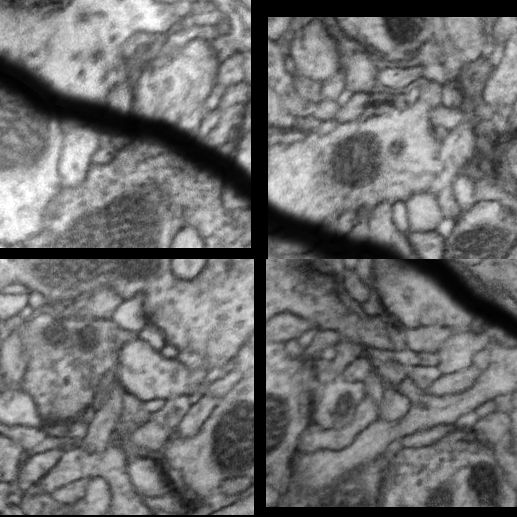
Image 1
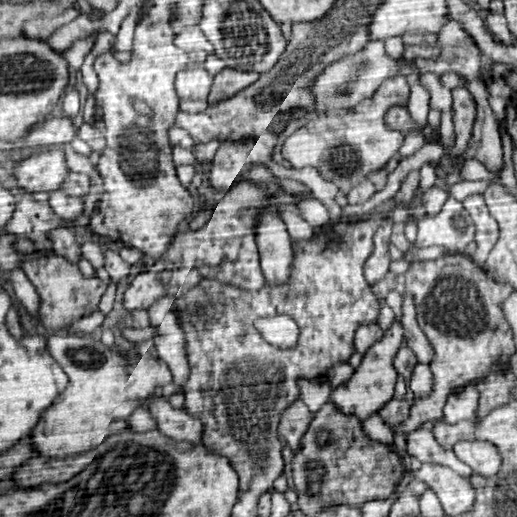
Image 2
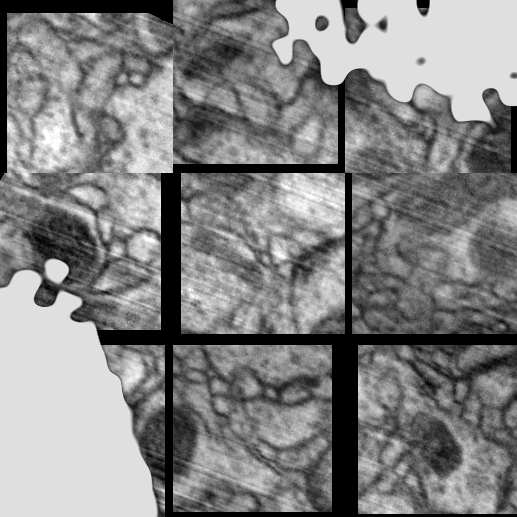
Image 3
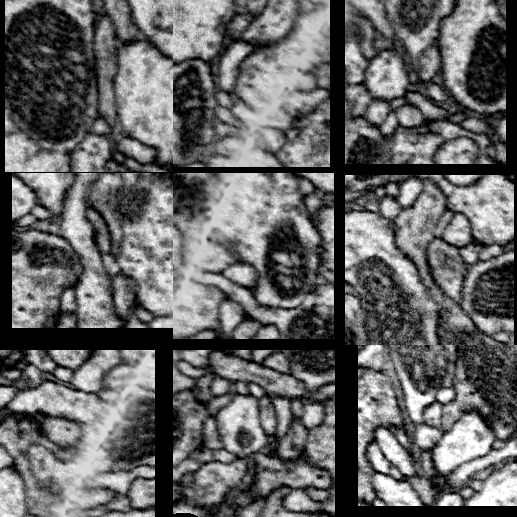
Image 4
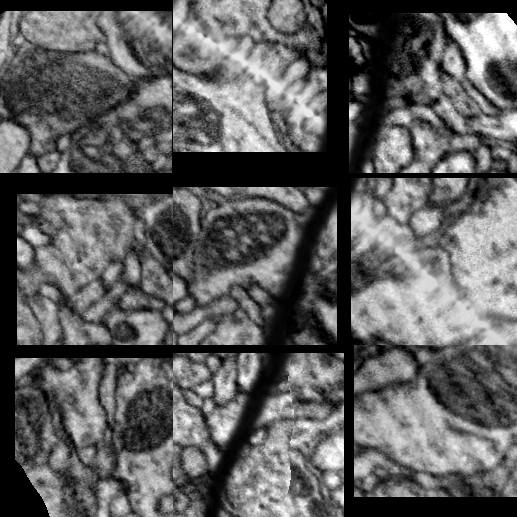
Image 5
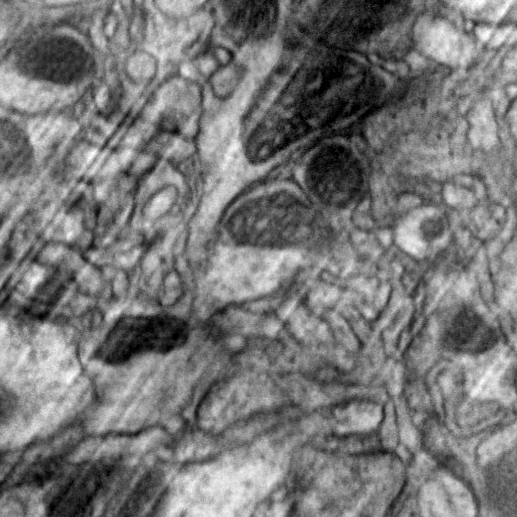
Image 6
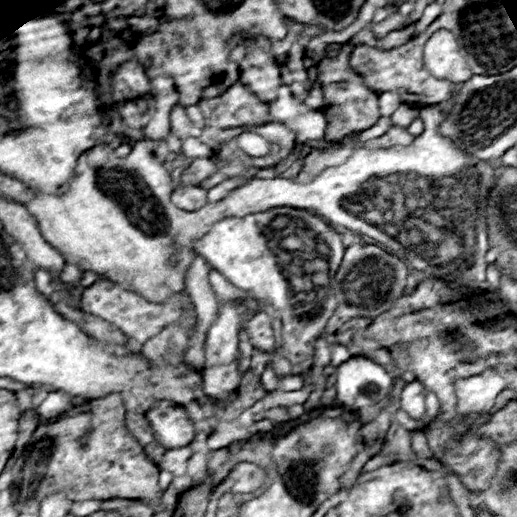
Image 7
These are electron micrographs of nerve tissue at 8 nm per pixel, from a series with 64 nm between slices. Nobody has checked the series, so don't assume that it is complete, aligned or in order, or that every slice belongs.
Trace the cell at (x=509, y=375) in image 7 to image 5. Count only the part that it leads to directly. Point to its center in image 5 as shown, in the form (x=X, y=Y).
(x=35, y=237)

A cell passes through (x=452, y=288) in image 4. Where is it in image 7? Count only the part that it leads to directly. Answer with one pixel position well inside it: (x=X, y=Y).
(x=399, y=137)

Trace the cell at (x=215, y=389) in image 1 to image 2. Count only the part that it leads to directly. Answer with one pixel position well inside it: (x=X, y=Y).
(x=393, y=298)

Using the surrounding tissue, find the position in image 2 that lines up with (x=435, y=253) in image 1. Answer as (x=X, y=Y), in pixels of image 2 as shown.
(x=237, y=79)

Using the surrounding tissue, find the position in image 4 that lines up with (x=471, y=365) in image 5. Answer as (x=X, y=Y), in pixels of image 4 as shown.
(x=69, y=94)

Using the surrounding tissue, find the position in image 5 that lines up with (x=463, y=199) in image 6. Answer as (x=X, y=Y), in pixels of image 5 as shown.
(x=84, y=319)

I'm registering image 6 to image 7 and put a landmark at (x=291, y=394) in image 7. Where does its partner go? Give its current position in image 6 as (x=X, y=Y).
(x=392, y=299)

